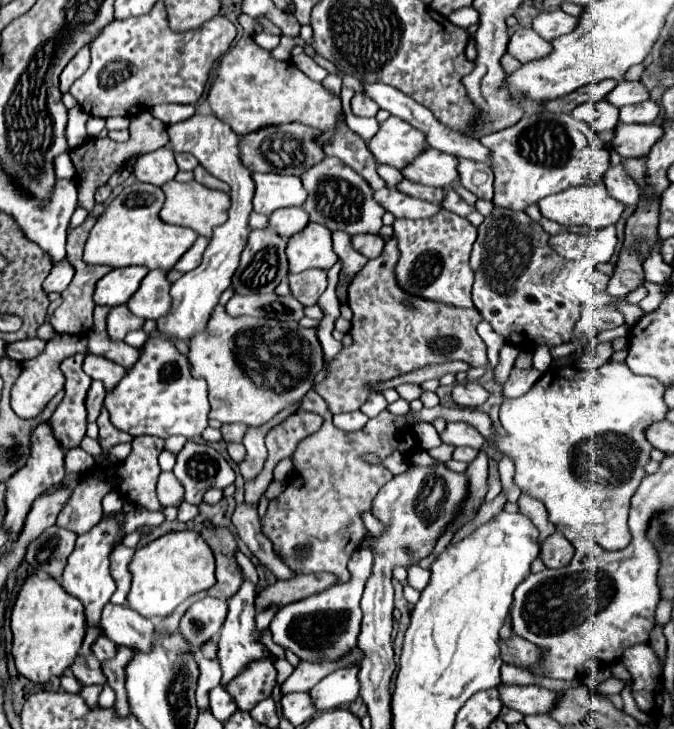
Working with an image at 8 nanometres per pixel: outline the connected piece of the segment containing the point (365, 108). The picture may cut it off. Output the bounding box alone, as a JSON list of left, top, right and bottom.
[351,94,379,116]

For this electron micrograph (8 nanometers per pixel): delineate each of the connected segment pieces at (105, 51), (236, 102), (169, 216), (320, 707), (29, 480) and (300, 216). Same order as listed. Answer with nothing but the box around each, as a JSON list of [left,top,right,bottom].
[[71,2,235,116],[209,36,341,134],[159,180,229,238],[309,668,359,712],[5,422,65,540],[269,206,309,238]]

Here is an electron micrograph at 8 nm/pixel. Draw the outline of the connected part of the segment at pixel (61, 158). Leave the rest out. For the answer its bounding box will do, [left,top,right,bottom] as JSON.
[53,152,75,180]

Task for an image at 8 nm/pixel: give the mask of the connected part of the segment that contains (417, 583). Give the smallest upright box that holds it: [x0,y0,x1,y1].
[407,564,431,590]

